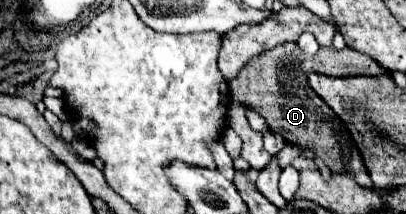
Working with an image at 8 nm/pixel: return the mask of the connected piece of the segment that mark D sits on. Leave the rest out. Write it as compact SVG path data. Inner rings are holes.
M287 42L267 52L261 52L259 56L253 56L241 68L239 76L229 82L229 92L235 102L241 102L261 114L267 120L269 130L281 134L285 142L309 148L317 158L321 158L329 166L331 172L347 172L359 186L371 188L371 176L347 126L309 86L307 78L311 72L323 76L381 76L387 70L379 68L379 64L371 60L371 56L351 48L319 48L317 54L311 56L305 54L297 44Z

